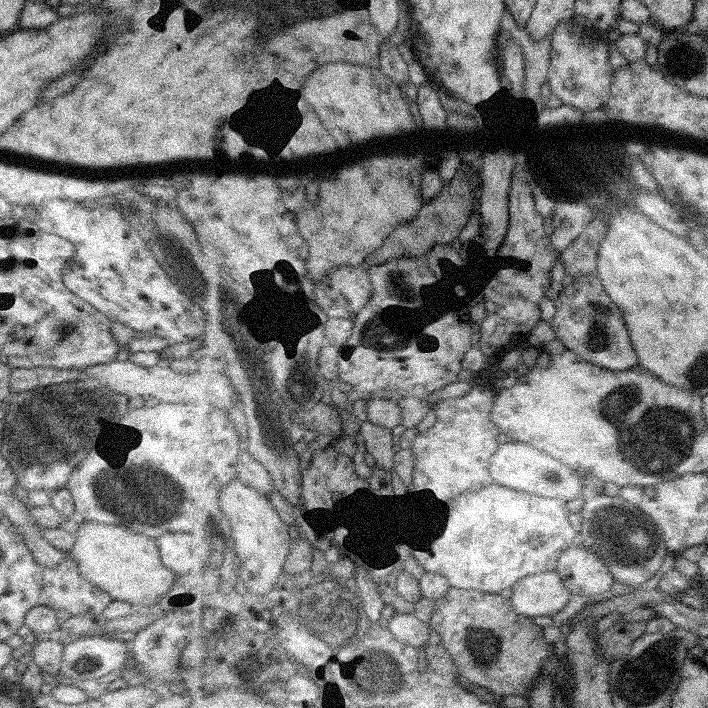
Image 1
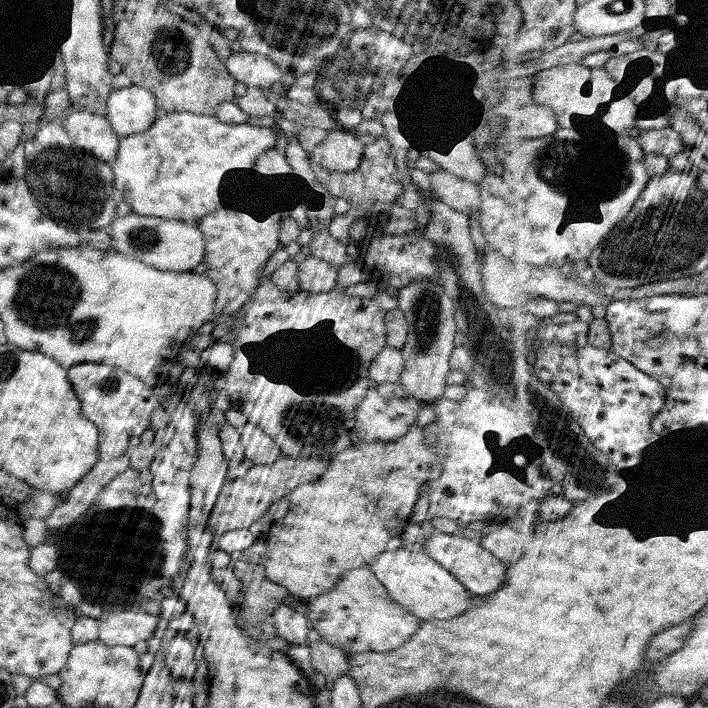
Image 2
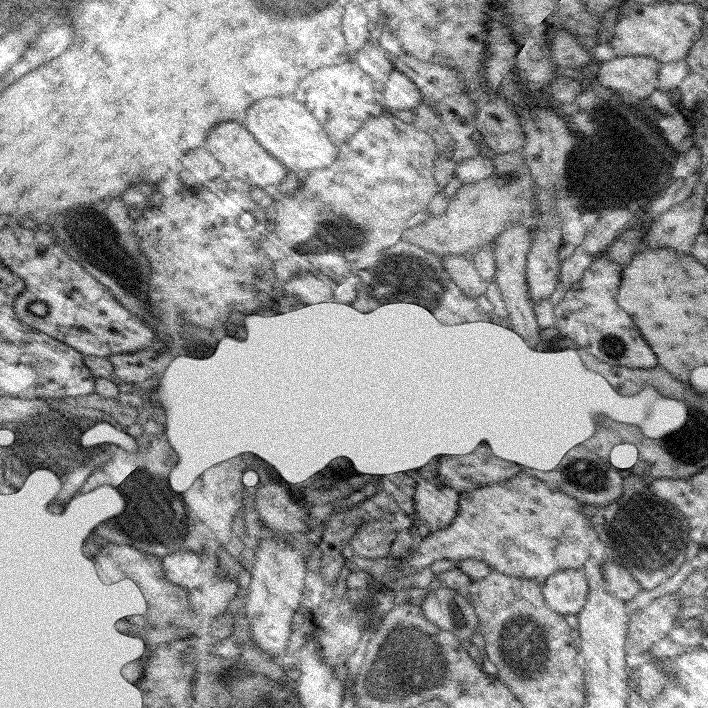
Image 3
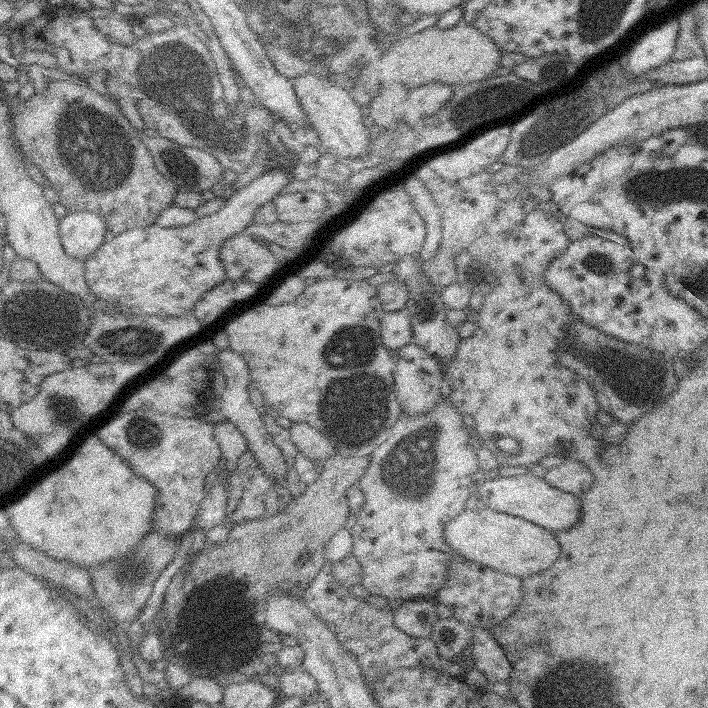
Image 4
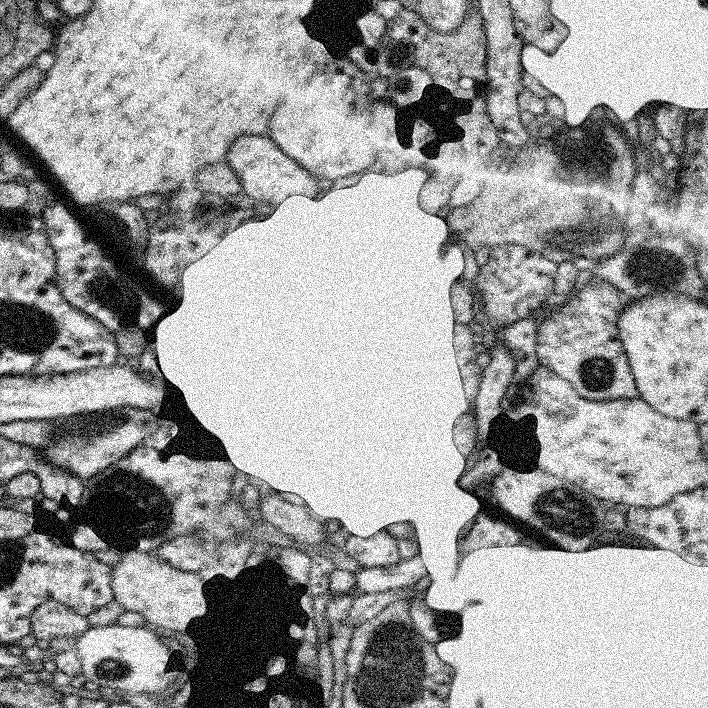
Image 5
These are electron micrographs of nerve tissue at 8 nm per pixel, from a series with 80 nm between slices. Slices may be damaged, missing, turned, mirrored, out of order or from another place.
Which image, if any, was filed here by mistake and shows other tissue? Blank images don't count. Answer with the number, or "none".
none

